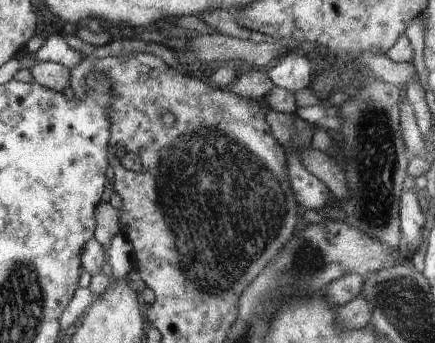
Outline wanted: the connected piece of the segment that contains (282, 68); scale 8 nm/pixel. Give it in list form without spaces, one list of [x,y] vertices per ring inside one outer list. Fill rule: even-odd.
[[[288,51],[277,62],[276,66],[270,67],[267,71],[273,87],[280,86],[296,94],[311,86],[310,75],[314,68],[306,56],[300,56],[295,51]]]

